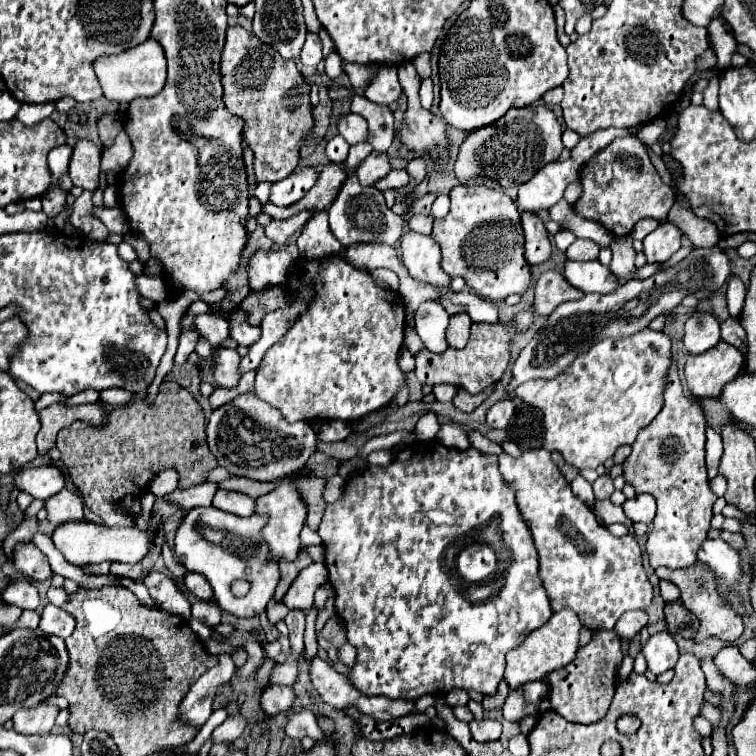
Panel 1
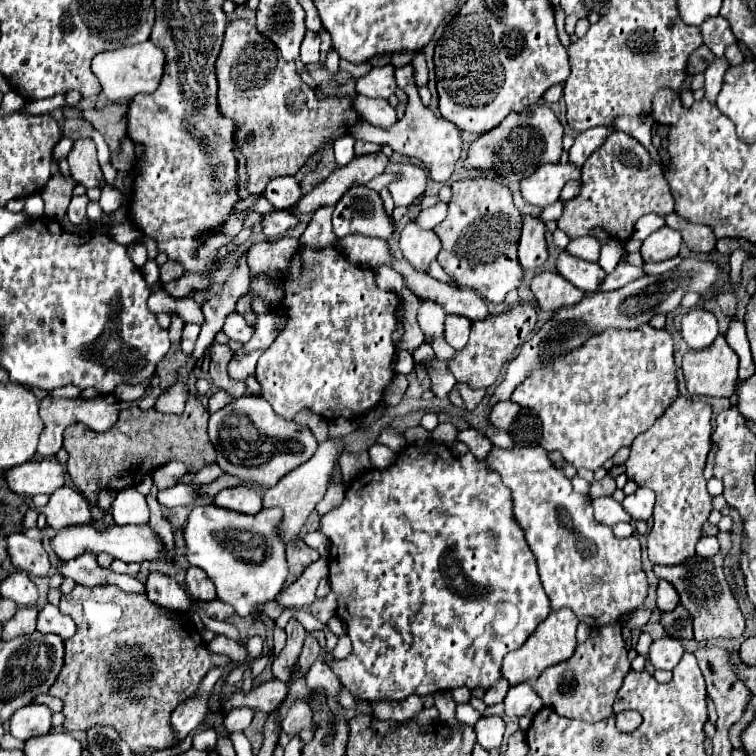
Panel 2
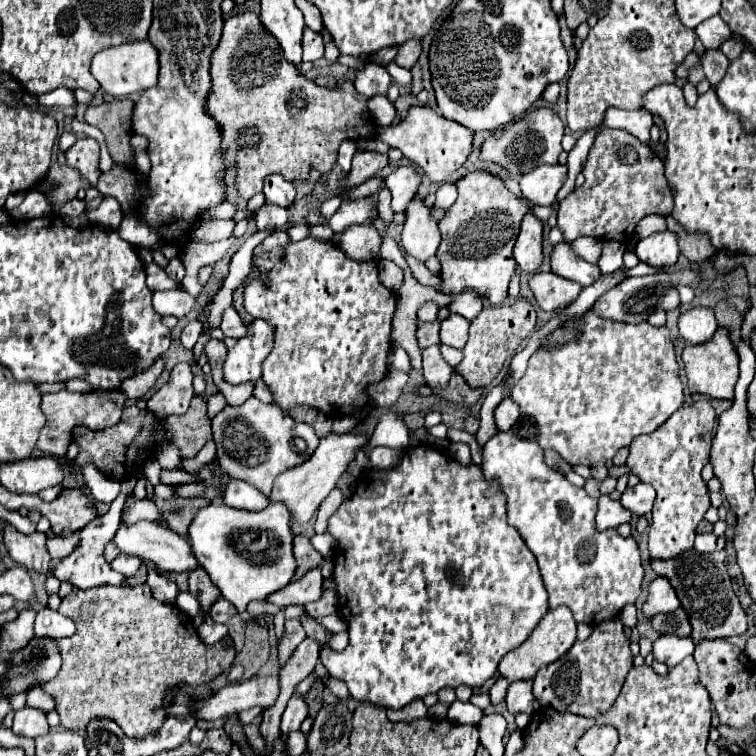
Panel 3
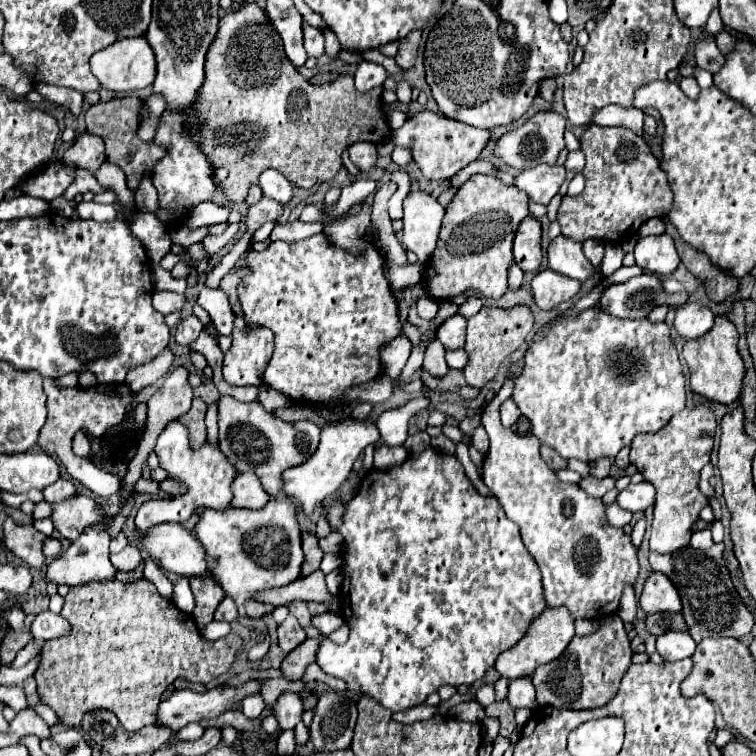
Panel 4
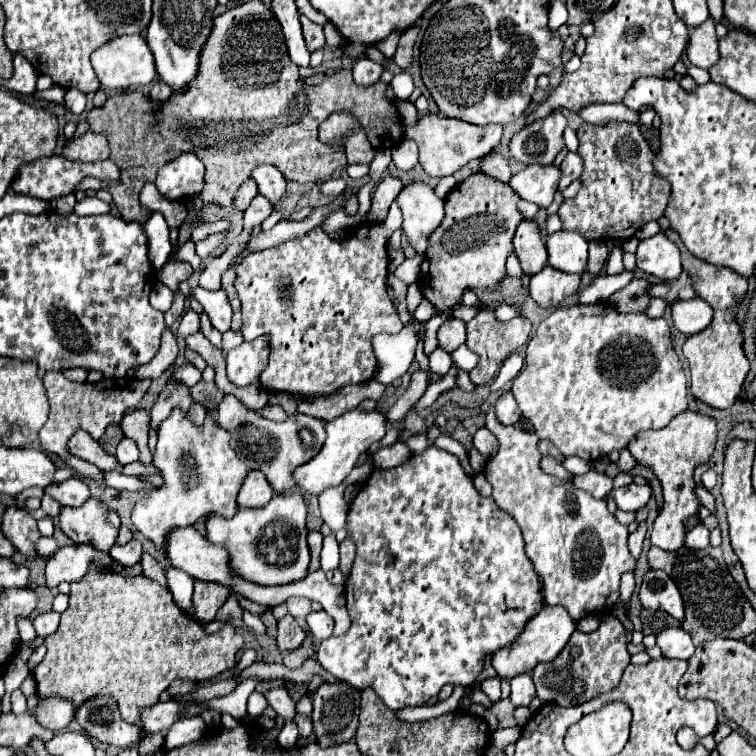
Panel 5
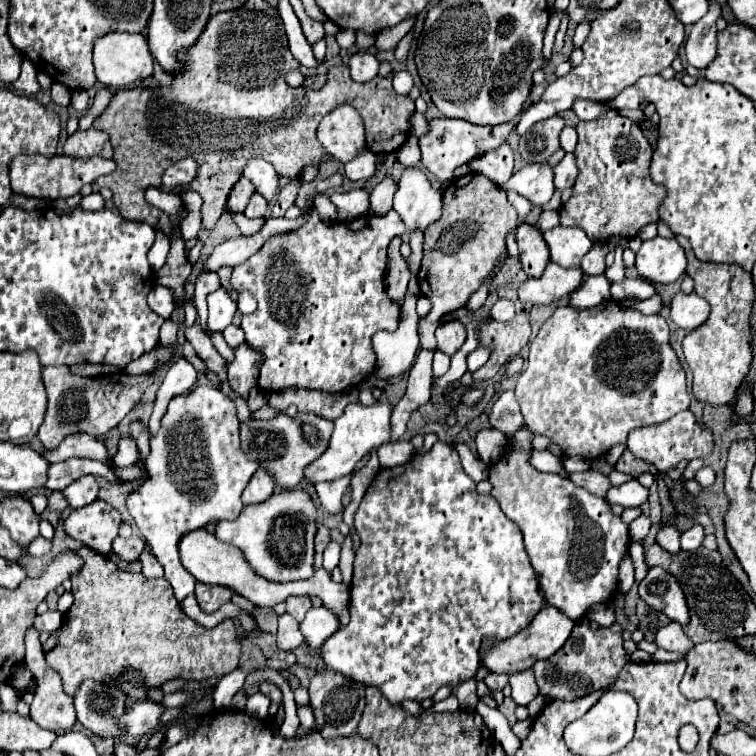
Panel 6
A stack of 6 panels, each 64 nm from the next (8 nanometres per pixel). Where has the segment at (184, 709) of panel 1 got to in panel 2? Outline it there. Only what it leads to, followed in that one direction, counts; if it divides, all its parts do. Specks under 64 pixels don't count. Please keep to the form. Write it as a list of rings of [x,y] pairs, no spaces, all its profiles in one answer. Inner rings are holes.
[[[230,666],[224,668],[214,668],[212,672],[206,674],[206,678],[200,682],[198,686],[198,694],[194,698],[188,698],[186,702],[178,704],[176,710],[170,716],[170,724],[172,724],[172,732],[174,732],[174,740],[180,744],[190,732],[194,732],[198,728],[198,724],[204,722],[206,712],[208,712],[208,696],[214,688],[214,684],[230,670]]]

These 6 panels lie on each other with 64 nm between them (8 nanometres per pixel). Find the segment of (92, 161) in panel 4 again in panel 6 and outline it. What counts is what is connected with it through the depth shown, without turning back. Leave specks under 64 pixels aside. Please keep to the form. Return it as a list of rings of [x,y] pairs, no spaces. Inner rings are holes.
[[[88,128],[88,130],[76,130],[72,136],[68,136],[64,144],[64,154],[66,156],[102,156],[102,158],[112,158],[112,144],[106,132]]]

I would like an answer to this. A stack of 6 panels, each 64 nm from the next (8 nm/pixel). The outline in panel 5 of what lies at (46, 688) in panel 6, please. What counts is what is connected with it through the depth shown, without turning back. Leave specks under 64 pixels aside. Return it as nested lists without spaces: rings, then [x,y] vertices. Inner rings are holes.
[[[20,618],[18,620],[18,630],[20,630],[20,636],[22,636],[22,642],[24,644],[30,644],[34,638],[36,638],[36,630],[34,630],[34,626],[32,626],[32,622],[28,620],[28,618]],[[40,696],[38,706],[32,710],[32,716],[48,730],[64,730],[74,720],[74,704],[64,700],[62,696]]]

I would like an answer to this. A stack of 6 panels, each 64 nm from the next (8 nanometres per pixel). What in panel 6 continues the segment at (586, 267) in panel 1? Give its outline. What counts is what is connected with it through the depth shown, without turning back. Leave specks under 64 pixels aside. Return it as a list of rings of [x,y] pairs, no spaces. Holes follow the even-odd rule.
[[[556,226],[544,232],[544,240],[550,248],[552,262],[560,266],[580,266],[582,256],[592,248],[592,242],[580,228]]]

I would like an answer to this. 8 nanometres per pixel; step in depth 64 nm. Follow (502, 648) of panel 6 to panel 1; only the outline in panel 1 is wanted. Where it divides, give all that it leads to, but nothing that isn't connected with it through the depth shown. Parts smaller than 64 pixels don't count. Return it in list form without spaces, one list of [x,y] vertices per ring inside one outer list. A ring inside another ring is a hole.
[[[572,610],[554,612],[542,628],[532,632],[518,648],[508,652],[504,680],[510,684],[510,688],[520,688],[528,682],[542,680],[548,672],[570,664],[576,656],[576,650],[578,650],[578,632],[580,632],[580,628],[582,628],[582,624],[580,624],[578,616]]]

